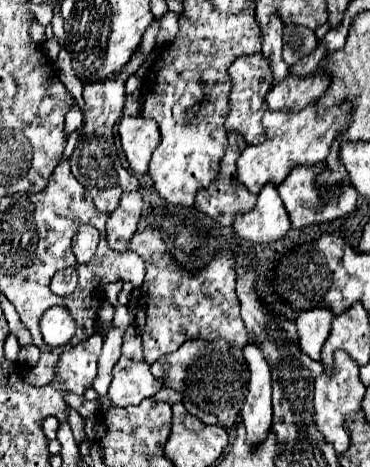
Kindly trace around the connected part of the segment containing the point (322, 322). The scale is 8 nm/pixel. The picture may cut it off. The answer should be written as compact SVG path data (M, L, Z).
M313 308L309 312L301 312L295 320L299 334L299 348L313 360L321 360L321 348L329 336L333 314L327 308Z

